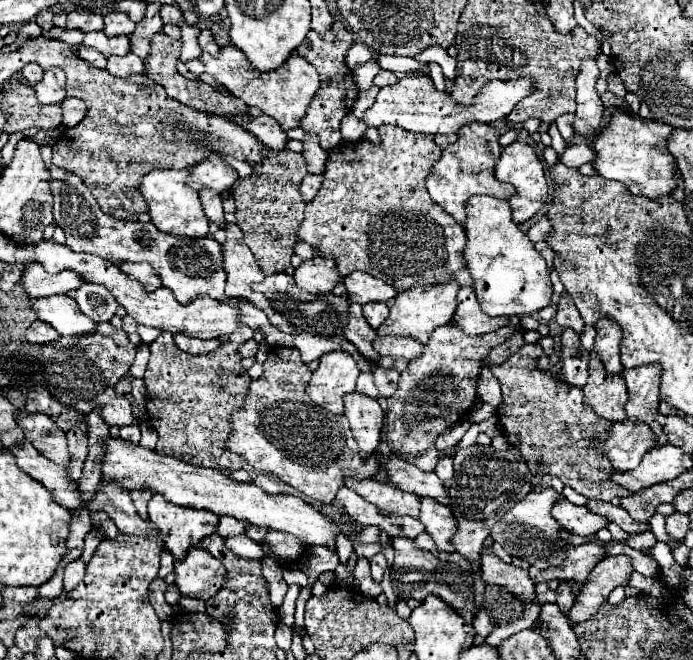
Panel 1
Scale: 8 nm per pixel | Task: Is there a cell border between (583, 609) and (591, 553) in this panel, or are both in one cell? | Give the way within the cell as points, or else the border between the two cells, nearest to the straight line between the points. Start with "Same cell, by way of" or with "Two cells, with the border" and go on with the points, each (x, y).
Two cells, with the border (581, 583), (586, 581), (590, 570), (607, 555)

